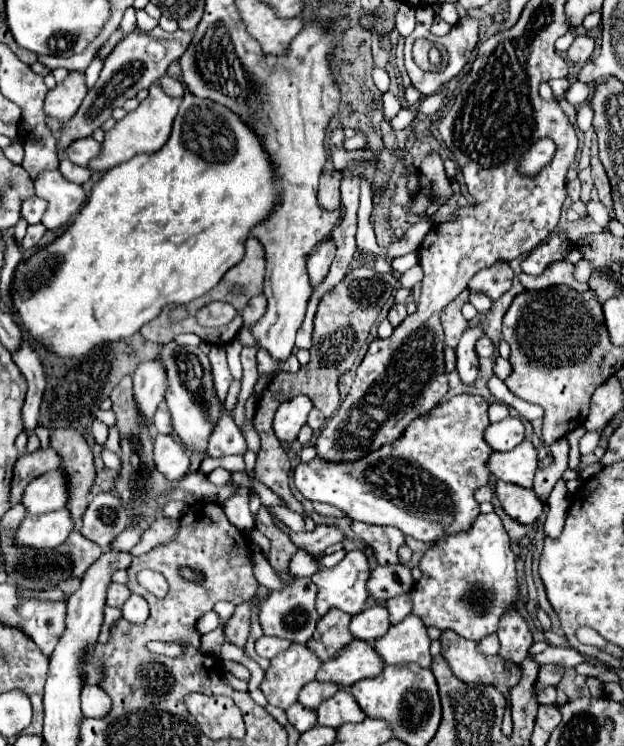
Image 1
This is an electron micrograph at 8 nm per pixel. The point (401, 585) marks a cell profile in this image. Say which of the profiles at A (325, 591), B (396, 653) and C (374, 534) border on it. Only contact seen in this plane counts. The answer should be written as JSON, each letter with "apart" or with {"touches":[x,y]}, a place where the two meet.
{"A":{"touches":[367,587]},"B":"apart","C":{"touches":[389,565]}}

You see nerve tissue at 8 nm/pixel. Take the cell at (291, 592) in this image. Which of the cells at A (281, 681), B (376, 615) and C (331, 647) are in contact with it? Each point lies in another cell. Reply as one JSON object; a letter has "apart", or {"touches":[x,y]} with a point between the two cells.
{"A":{"touches":[298,643]},"B":"apart","C":{"touches":[314,630]}}

